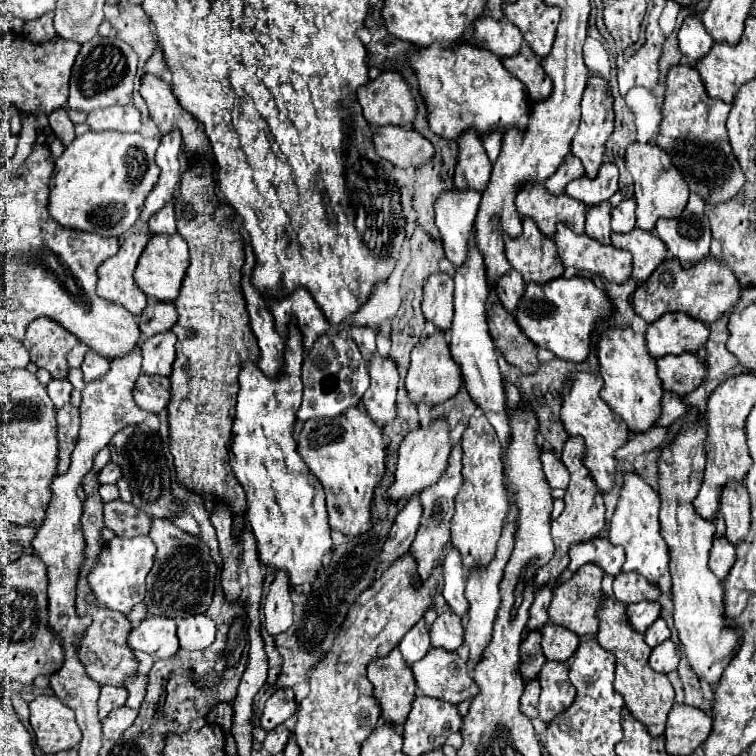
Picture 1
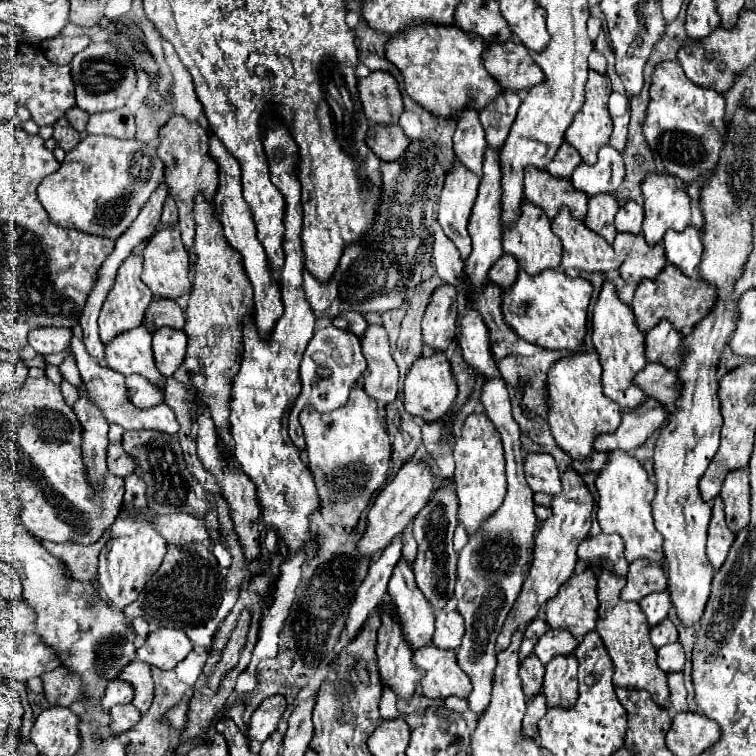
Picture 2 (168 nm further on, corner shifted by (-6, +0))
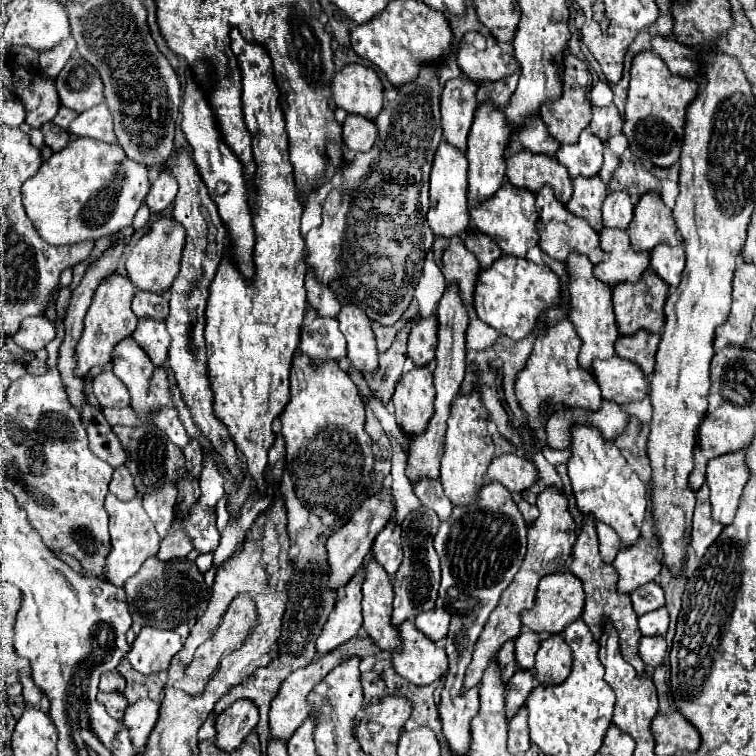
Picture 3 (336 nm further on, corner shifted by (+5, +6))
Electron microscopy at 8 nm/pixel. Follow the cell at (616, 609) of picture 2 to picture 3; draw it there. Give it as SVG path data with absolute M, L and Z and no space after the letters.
M585 521L583 523L583 527L579 531L579 537L577 537L577 543L573 547L573 561L569 565L569 571L575 577L579 577L581 583L583 583L583 589L585 589L585 609L583 609L581 619L587 623L587 627L591 629L595 639L599 641L605 619L611 619L613 625L619 631L619 637L621 637L621 655L623 655L623 659L629 665L633 665L637 673L643 673L645 671L645 663L641 661L641 657L637 653L639 639L641 639L641 631L637 627L637 613L633 611L631 597L627 593L619 593L617 591L619 575L617 575L615 567L605 563L601 559L601 555L599 555L599 541L597 541L597 533L595 533L595 521Z

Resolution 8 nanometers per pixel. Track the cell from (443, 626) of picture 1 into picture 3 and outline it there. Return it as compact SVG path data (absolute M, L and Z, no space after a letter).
M431 609L415 617L415 627L423 631L431 641L439 641L449 631L449 613L445 609Z

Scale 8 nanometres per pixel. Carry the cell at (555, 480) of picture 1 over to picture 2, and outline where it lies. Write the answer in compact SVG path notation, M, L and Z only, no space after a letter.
M530 453L524 459L524 471L526 481L534 493L560 493L560 471L556 469L554 457L548 457L548 453Z

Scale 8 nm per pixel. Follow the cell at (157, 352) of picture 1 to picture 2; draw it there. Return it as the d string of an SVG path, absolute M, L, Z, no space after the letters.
M162 327L162 329L154 331L152 349L154 349L154 359L156 359L158 371L164 377L170 377L170 375L174 375L174 371L184 361L186 335L182 331L178 331L178 329Z

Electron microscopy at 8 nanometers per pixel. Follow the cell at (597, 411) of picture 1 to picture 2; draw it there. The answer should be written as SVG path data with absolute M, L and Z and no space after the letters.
M580 353L560 359L548 371L548 407L550 427L556 443L576 461L586 461L594 453L594 439L602 433L614 433L622 421L620 405L608 401L600 387L600 361L596 353Z

